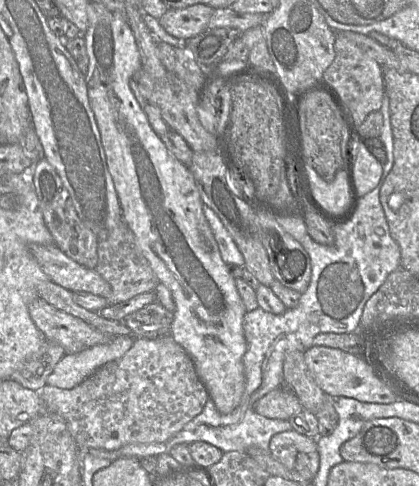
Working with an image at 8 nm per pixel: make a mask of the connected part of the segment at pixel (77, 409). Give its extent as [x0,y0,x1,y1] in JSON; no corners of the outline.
[39,333,210,453]

